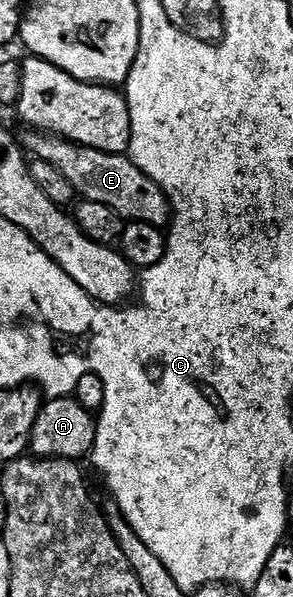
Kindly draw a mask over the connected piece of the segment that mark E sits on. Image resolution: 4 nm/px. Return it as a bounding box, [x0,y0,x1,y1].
[21,128,173,228]

